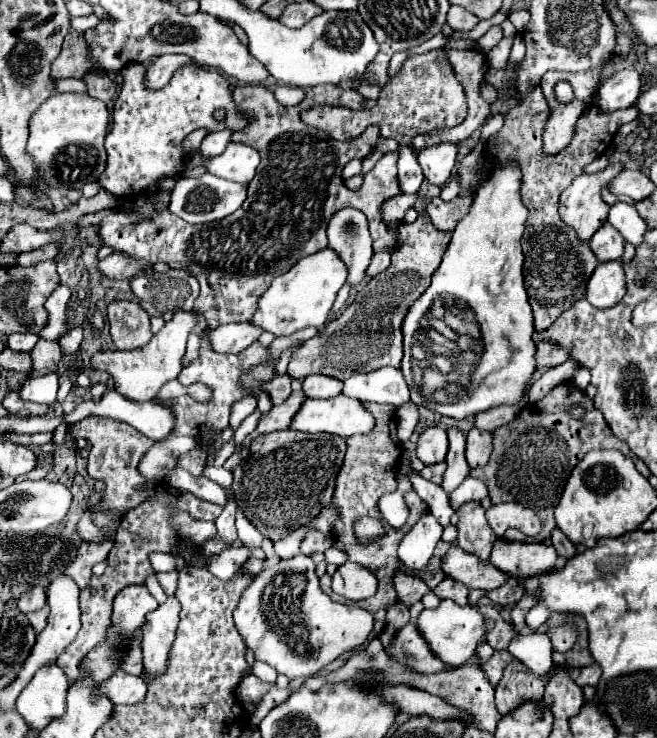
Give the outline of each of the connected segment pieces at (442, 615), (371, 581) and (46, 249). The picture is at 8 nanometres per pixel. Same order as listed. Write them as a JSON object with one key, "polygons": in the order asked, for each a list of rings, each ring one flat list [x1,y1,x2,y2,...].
{"polygons":[[[444,599,440,601,440,605,436,609,422,609,420,615,418,615,418,633,422,633,422,637,426,639,430,651,446,665,450,667,460,667,462,663,466,663,478,643,482,641,482,635,486,635,486,627,484,627,484,617,478,613,476,607,470,607,470,605,456,605,454,601,450,599]],[[346,561,336,569,332,577,332,589,344,599,356,603,372,597,378,589,378,581,376,581,376,575,366,567,362,567,360,563]],[[50,243,50,245,44,245,44,247,28,251,28,253,20,253,20,257,16,257,16,263,20,263,22,267,32,267,32,265,38,265,38,263,54,259,54,257,58,257,58,247]]]}

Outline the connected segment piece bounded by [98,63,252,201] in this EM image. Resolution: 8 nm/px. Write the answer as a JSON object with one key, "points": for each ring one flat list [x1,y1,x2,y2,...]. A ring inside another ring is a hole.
{"points":[[130,64,121,71,123,85,114,103,112,127,106,135,108,165,98,177,102,189,110,191,124,201,144,195,152,183,160,179,176,177,176,165,184,163,186,153,182,141,194,129,206,129,216,133,222,129,242,131,252,123,252,117,238,109,232,99,230,81,226,75,214,71,208,73,198,65,184,65,174,73,170,83,157,91,149,91,144,86,145,74,141,74,141,64],[216,107,226,109,226,121,216,123,212,113]]}

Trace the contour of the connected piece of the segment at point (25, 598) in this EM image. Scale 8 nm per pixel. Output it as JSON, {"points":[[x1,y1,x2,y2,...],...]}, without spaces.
{"points":[[34,587,34,589,26,591,26,593,22,593,20,599,18,599,18,609,22,613,38,611,44,605,46,605,46,589,42,589,42,587]]}

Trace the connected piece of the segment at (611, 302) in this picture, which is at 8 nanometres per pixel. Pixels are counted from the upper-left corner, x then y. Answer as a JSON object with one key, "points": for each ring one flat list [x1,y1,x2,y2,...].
{"points":[[620,261,598,263,594,275,586,283,586,301,590,301,596,309,614,307,626,293,624,269]]}

